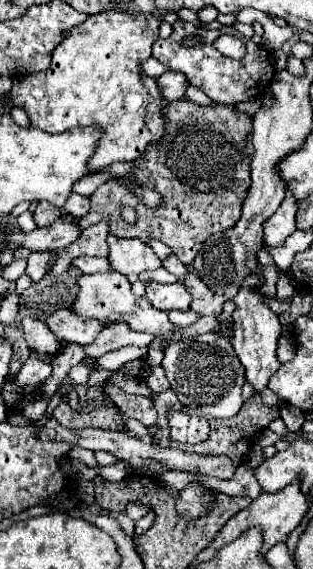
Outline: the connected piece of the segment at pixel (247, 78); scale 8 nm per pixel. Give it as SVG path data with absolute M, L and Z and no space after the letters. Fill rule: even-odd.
M177 20L173 24L173 32L167 40L155 40L153 44L153 58L157 58L159 62L163 62L169 70L175 70L175 72L183 72L189 80L191 86L203 90L213 102L219 102L219 104L239 104L239 102L245 102L249 100L251 96L257 96L261 94L269 82L273 80L273 74L275 74L275 68L269 60L269 54L267 50L261 46L261 44L255 44L251 40L247 40L247 54L243 60L233 60L233 58L227 58L223 56L215 46L213 42L219 38L219 30L207 30L207 28L197 28L189 22L183 22L183 20ZM191 36L197 36L199 38L199 44L197 46L185 46L185 38L191 38Z

